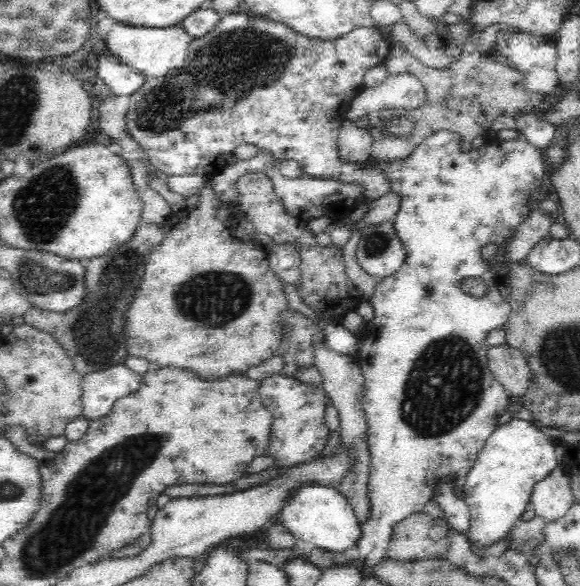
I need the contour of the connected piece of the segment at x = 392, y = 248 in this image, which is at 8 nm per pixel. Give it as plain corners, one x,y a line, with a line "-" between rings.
394,220
362,227
356,260
369,275
379,279
394,275
405,264
406,257

